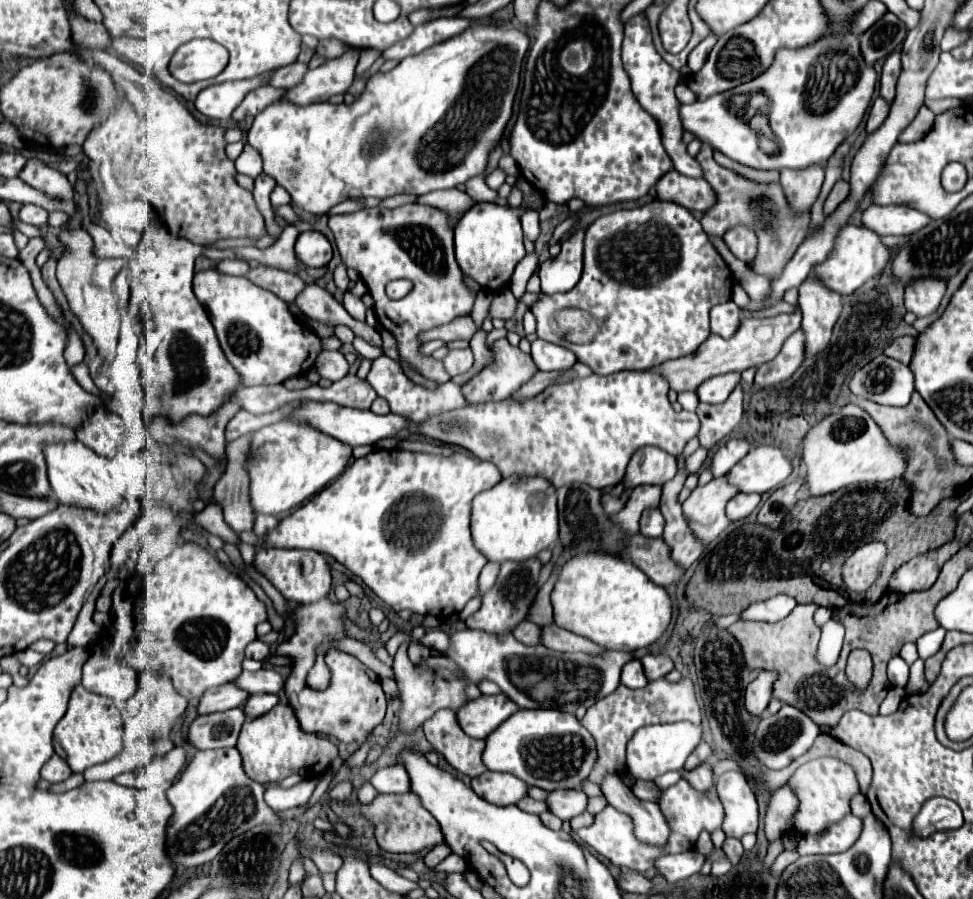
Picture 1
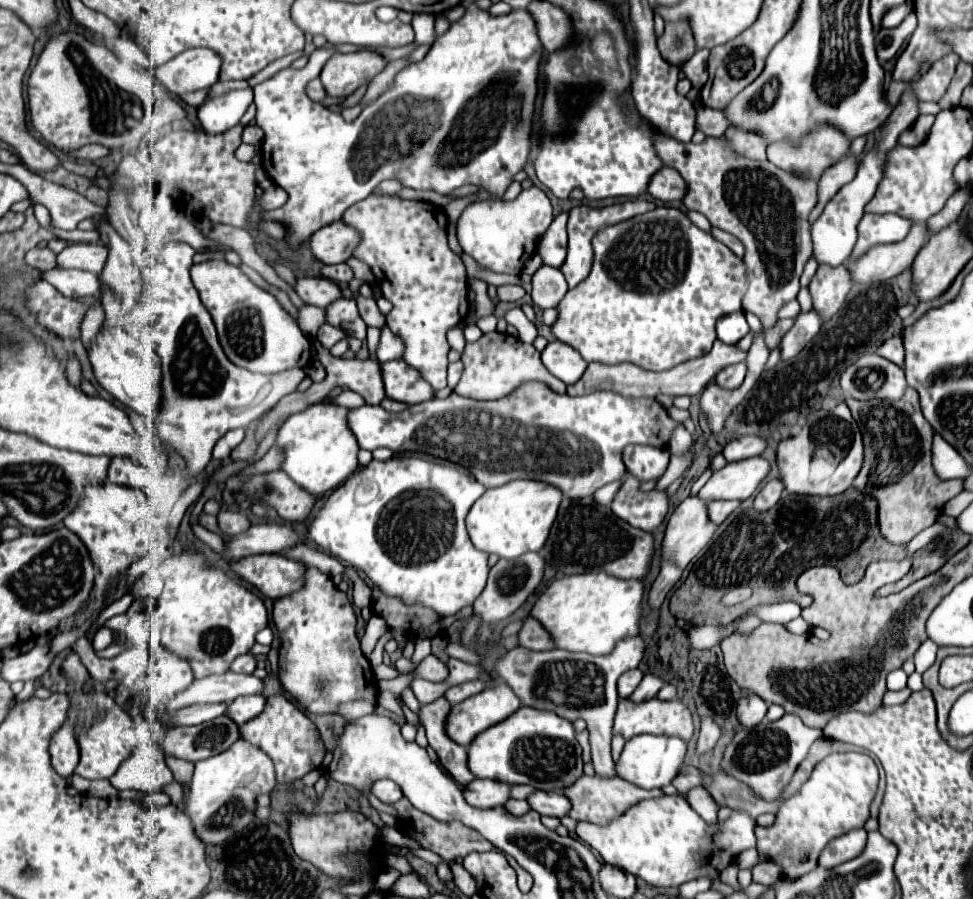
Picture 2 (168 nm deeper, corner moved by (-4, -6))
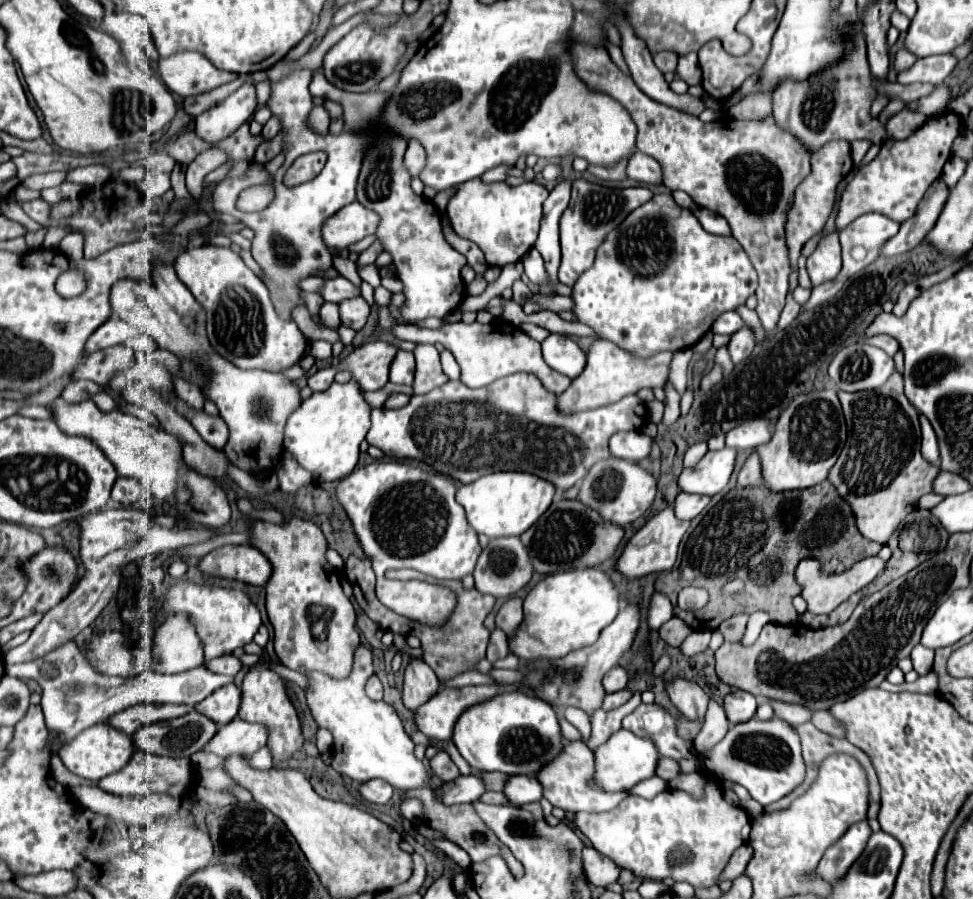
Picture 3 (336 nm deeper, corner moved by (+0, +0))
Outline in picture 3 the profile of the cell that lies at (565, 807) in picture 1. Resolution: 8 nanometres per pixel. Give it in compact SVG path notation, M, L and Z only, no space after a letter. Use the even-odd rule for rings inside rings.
M510 776L504 794L508 794L508 800L512 800L514 806L524 806L540 802L542 786L536 776Z

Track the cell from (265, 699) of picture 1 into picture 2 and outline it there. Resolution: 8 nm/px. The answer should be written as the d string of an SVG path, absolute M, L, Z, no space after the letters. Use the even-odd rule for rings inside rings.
M260 694L258 696L240 696L238 700L228 702L226 714L228 714L228 718L236 720L236 724L240 726L240 724L252 720L254 716L258 716L264 708L264 702L266 702L266 698Z

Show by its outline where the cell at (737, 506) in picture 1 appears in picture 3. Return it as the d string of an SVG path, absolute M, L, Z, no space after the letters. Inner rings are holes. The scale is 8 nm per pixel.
M680 492L676 498L676 504L674 504L674 512L680 520L692 520L692 518L696 518L696 514L700 514L708 506L710 500L712 500L710 496Z

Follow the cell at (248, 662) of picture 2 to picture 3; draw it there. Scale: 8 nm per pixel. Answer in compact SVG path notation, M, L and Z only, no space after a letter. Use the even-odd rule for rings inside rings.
M226 654L226 656L220 656L216 660L210 660L210 662L204 662L210 670L214 672L220 672L220 674L228 674L228 676L236 676L242 668L242 662L240 658L236 658L234 654Z

